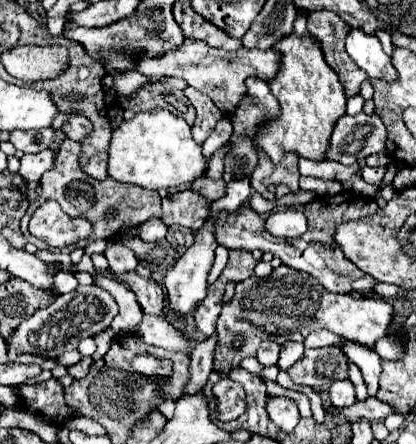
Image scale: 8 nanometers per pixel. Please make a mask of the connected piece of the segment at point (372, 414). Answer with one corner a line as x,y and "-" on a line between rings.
367,398
363,402
355,402
349,408
335,408
335,412
341,412
345,416
345,420
349,420
351,424
357,420
367,420
367,422
377,422
387,418
393,410
389,404
377,400
377,398

